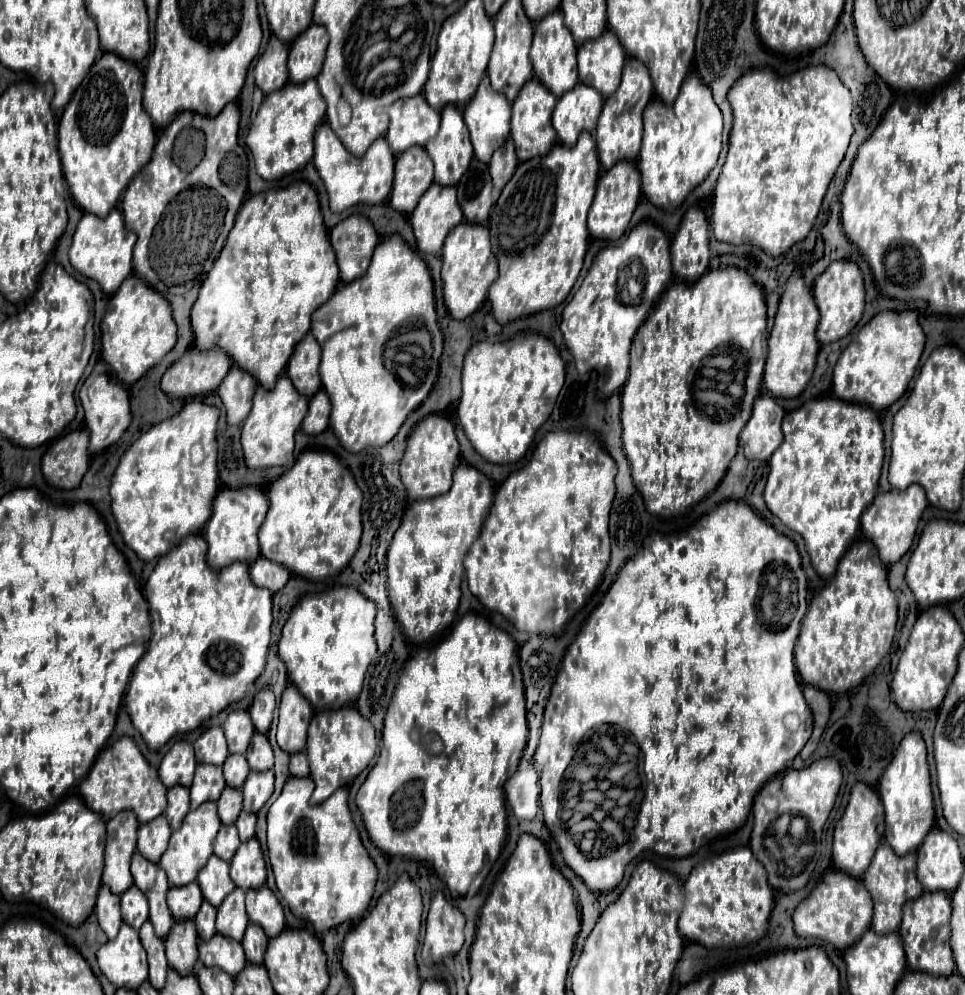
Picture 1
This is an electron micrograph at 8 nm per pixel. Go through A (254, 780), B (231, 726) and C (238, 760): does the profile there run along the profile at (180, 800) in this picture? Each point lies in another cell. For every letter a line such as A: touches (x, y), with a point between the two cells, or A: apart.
A: apart
B: apart
C: apart

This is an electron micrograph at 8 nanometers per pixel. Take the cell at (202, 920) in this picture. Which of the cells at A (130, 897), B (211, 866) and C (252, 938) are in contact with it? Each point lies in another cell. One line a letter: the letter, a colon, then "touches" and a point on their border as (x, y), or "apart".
A: apart
B: touches (210, 903)
C: apart

